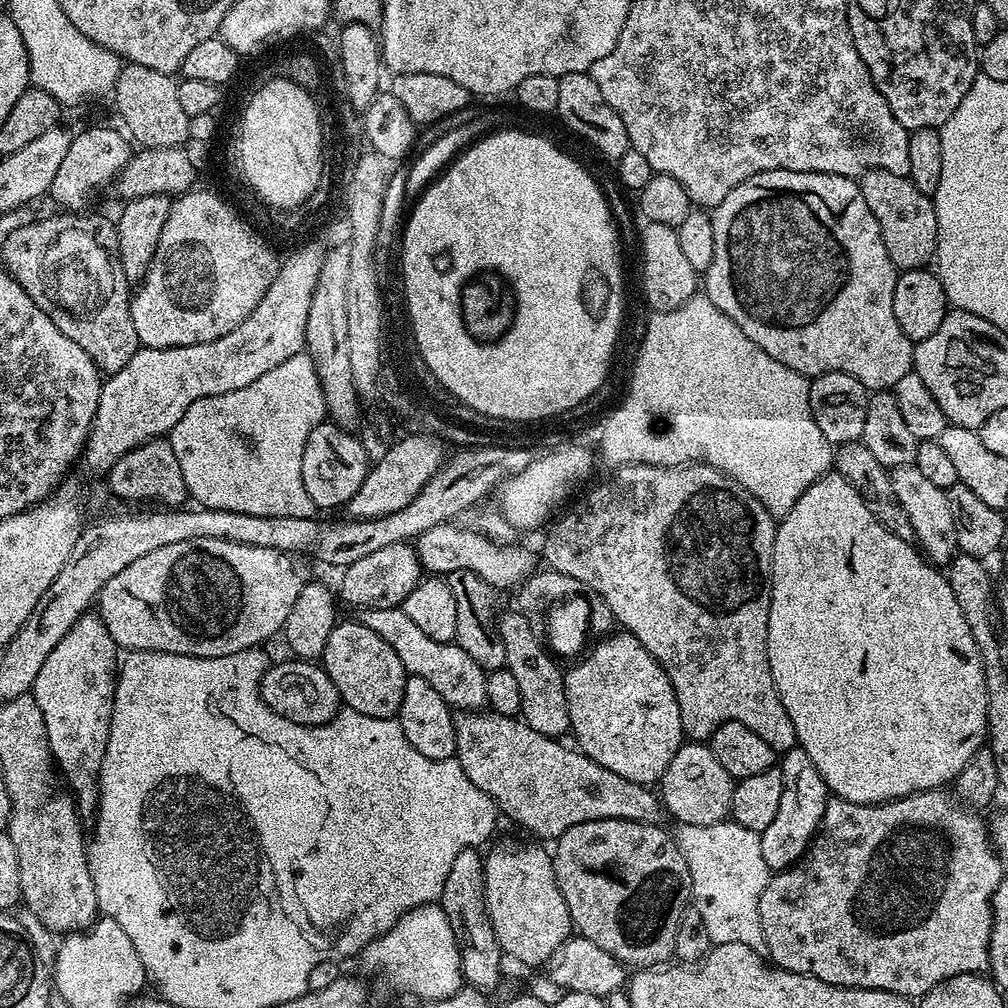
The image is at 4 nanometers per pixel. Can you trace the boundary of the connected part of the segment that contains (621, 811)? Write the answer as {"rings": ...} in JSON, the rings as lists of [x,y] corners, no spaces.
{"rings":[[[464,710],[455,717],[455,722],[456,754],[454,759],[462,766],[462,770],[466,770],[466,778],[470,778],[470,782],[474,782],[474,786],[478,786],[478,790],[485,792],[496,803],[497,809],[503,815],[505,812],[514,823],[521,824],[526,831],[533,832],[534,835],[548,840],[544,842],[555,841],[556,837],[566,830],[570,830],[570,826],[578,826],[587,820],[633,820],[634,822],[657,826],[665,823],[663,820],[664,818],[666,819],[666,811],[661,797],[655,791],[652,793],[653,789],[649,785],[630,782],[630,778],[622,778],[622,774],[614,774],[614,770],[606,770],[606,766],[598,766],[598,762],[594,762],[587,754],[577,750],[575,747],[569,746],[567,748],[564,742],[559,739],[546,734],[538,734],[538,730],[530,730],[530,726],[525,724],[523,719],[514,716],[499,716],[497,712],[488,710]]]}

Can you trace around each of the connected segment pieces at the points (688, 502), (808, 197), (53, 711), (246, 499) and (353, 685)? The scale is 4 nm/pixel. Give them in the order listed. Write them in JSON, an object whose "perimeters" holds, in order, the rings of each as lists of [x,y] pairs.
{"perimeters":[[[[622,464],[613,472],[616,473],[609,480],[602,481],[597,488],[589,487],[589,492],[572,509],[569,507],[560,514],[565,516],[557,515],[551,521],[547,529],[548,537],[544,540],[543,563],[545,560],[548,563],[545,565],[551,571],[574,578],[582,582],[587,591],[598,593],[604,599],[605,606],[611,610],[613,621],[622,626],[623,631],[638,638],[638,642],[642,642],[646,650],[650,650],[650,654],[660,663],[662,670],[666,670],[666,678],[670,678],[674,686],[674,694],[678,698],[678,714],[682,718],[682,730],[689,741],[707,741],[714,734],[714,730],[722,726],[722,722],[742,722],[742,726],[750,726],[750,730],[754,730],[754,734],[758,734],[762,742],[766,742],[766,746],[770,746],[778,754],[797,747],[794,722],[790,722],[790,714],[786,714],[786,706],[782,706],[782,698],[778,698],[768,657],[772,555],[777,521],[766,510],[766,506],[762,506],[762,502],[758,502],[758,498],[750,494],[750,490],[746,490],[737,480],[709,464],[683,464],[673,468],[649,464]]],[[[766,170],[746,178],[711,213],[714,226],[714,258],[707,272],[702,276],[702,288],[708,300],[729,316],[770,358],[782,362],[782,366],[790,366],[798,374],[815,378],[827,372],[850,374],[850,378],[858,378],[862,386],[872,392],[895,389],[901,378],[914,371],[912,366],[912,350],[914,341],[902,334],[902,326],[898,326],[898,318],[894,318],[894,286],[898,269],[892,263],[890,254],[886,254],[886,242],[882,242],[882,230],[878,226],[878,218],[870,214],[870,206],[866,206],[866,198],[862,198],[859,183],[853,177],[826,174],[825,172],[787,172],[786,170]]],[[[85,614],[70,626],[70,634],[50,650],[50,658],[46,658],[42,670],[38,670],[38,678],[34,682],[31,695],[38,702],[38,710],[42,710],[42,718],[46,721],[46,734],[50,738],[50,750],[53,761],[71,793],[76,797],[76,806],[81,817],[88,818],[95,813],[100,798],[100,767],[106,754],[106,742],[110,738],[110,718],[114,710],[114,694],[118,675],[118,645],[110,638],[110,630],[96,614]]],[[[301,354],[294,358],[286,358],[282,366],[274,366],[270,374],[262,374],[250,386],[242,386],[242,390],[230,390],[230,394],[218,394],[210,398],[198,398],[194,406],[178,418],[178,426],[174,426],[170,433],[172,449],[178,457],[178,466],[182,466],[182,478],[188,487],[189,497],[197,505],[206,508],[217,508],[218,510],[234,510],[242,514],[262,514],[263,516],[312,516],[314,505],[310,494],[306,494],[306,486],[302,486],[302,450],[306,446],[306,438],[310,438],[310,430],[314,426],[325,423],[326,411],[324,404],[323,388],[319,382],[319,376],[316,373],[315,362],[307,354]]],[[[341,619],[334,626],[334,630],[330,630],[330,638],[326,638],[322,667],[324,673],[330,678],[330,682],[334,682],[341,701],[347,707],[349,704],[352,712],[370,714],[370,718],[386,718],[387,720],[393,719],[399,713],[402,706],[402,694],[408,681],[402,661],[398,659],[398,654],[394,654],[394,650],[388,643],[382,642],[382,638],[378,638],[378,634],[374,634],[370,626],[360,623],[359,619]]]]}

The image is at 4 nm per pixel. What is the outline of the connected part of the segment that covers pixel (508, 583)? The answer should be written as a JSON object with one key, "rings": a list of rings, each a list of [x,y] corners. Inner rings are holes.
{"rings":[[[449,522],[430,526],[421,536],[414,541],[416,556],[420,559],[420,567],[425,573],[435,574],[447,578],[454,570],[470,570],[478,574],[493,589],[512,588],[524,583],[538,568],[538,556],[528,548],[523,548],[517,542],[501,542],[491,540],[477,532],[475,527],[459,528],[459,523]]]}

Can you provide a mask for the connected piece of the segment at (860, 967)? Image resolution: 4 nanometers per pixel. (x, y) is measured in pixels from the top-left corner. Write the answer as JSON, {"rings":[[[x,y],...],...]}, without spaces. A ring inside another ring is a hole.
{"rings":[[[931,788],[929,792],[915,792],[884,804],[855,804],[839,798],[829,799],[822,814],[822,822],[803,858],[783,872],[769,879],[766,890],[758,902],[762,934],[768,947],[767,959],[775,967],[785,968],[794,974],[806,974],[822,982],[843,988],[869,988],[886,990],[899,996],[919,998],[934,990],[942,982],[958,974],[984,974],[988,972],[988,947],[992,929],[992,895],[1006,878],[1005,861],[997,855],[989,839],[989,825],[979,811],[965,806],[951,791]]]}

